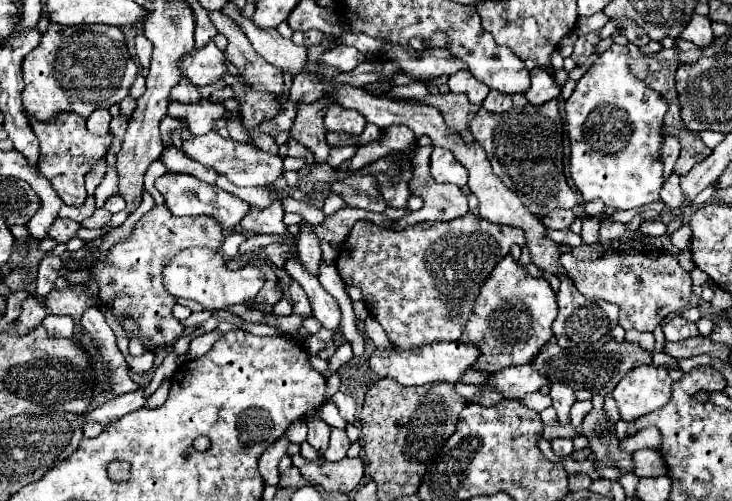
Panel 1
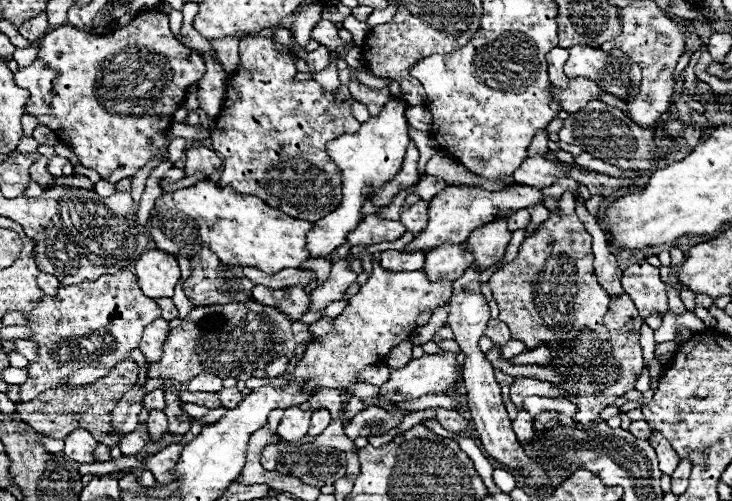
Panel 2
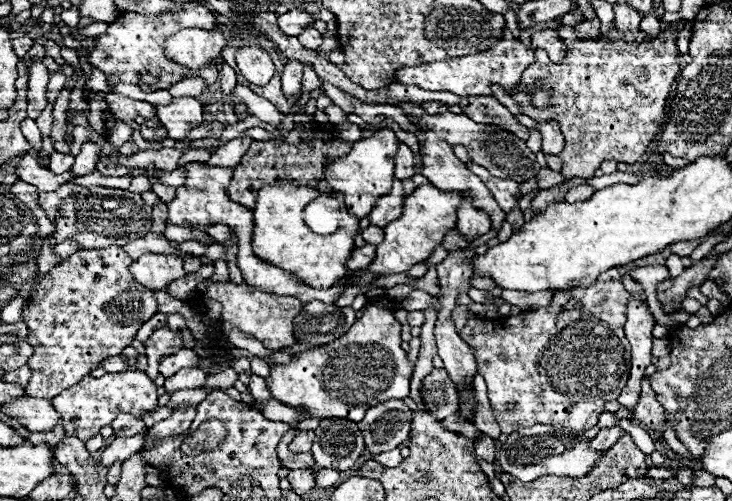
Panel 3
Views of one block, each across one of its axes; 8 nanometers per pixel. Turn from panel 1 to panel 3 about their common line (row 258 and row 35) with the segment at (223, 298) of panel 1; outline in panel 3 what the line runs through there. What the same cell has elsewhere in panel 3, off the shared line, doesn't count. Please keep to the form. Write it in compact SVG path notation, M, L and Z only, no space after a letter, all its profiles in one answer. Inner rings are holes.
M182 28L174 36L166 40L166 58L188 70L200 70L208 64L222 64L222 48L226 46L226 38L216 34L216 30L202 28Z

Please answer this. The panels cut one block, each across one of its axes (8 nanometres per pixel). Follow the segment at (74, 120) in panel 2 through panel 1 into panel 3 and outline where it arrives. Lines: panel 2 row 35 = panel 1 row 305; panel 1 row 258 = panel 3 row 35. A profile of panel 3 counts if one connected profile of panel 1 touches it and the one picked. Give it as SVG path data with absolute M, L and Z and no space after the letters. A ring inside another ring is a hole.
M186 2L186 4L178 4L176 8L172 8L168 12L162 12L160 16L144 16L144 14L136 14L136 12L120 14L108 26L104 36L94 38L96 44L94 44L92 50L84 50L84 44L80 40L76 40L74 36L64 36L64 44L66 44L66 48L76 50L78 56L82 56L82 52L86 52L90 66L104 72L108 82L132 82L132 84L138 84L138 86L148 84L156 90L168 90L170 86L174 86L182 78L200 76L208 86L214 84L218 80L216 66L208 66L208 68L202 68L202 70L186 70L186 68L170 62L170 60L166 60L164 42L166 42L168 36L172 36L172 32L178 32L182 28L214 30L216 20L214 20L214 14L206 6Z

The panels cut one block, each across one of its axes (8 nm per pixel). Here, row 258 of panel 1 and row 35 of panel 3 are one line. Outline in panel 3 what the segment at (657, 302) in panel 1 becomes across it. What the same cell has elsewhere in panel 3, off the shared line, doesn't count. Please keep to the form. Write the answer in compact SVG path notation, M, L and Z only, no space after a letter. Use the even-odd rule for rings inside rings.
M563 25L558 33L564 42L568 43L570 54L562 63L553 63L543 49L536 49L535 60L532 66L522 74L522 82L528 92L534 90L534 86L542 86L552 92L550 104L546 108L534 108L530 102L530 94L516 92L512 98L518 102L522 112L538 122L544 120L556 120L560 124L560 130L564 134L566 146L558 154L562 160L562 178L592 178L594 170L600 166L602 160L616 160L624 164L638 162L648 146L652 144L654 136L660 132L662 116L664 116L664 104L670 94L670 86L678 72L682 70L682 58L676 48L676 34L678 26L662 30L658 36L650 36L642 30L632 32L620 32L616 26L610 32L600 32L594 38L578 38L574 27Z

